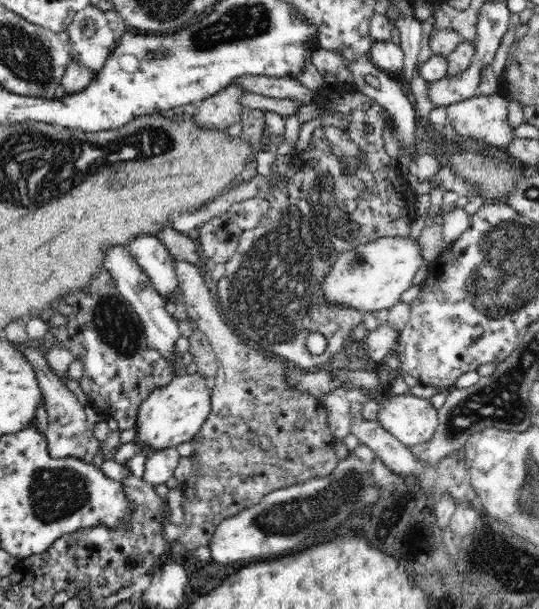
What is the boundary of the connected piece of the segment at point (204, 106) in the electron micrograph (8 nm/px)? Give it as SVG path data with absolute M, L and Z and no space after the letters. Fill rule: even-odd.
M231 82L217 94L202 100L193 117L199 125L227 129L239 122L245 108L241 103L241 96L249 93L247 87Z

